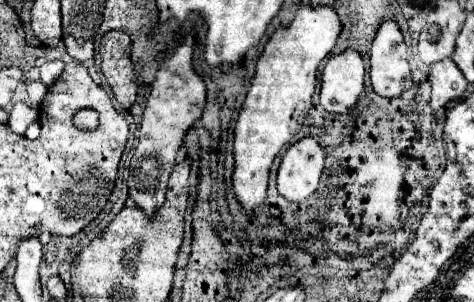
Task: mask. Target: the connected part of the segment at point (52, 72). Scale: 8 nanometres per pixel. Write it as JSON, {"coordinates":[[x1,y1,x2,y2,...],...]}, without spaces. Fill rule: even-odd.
{"coordinates":[[52,60,52,62,42,64,42,66,40,66,42,82,44,82,46,86,52,86,52,84,58,80,58,76,60,76,62,70,64,70,64,62,62,62,62,60]]}

